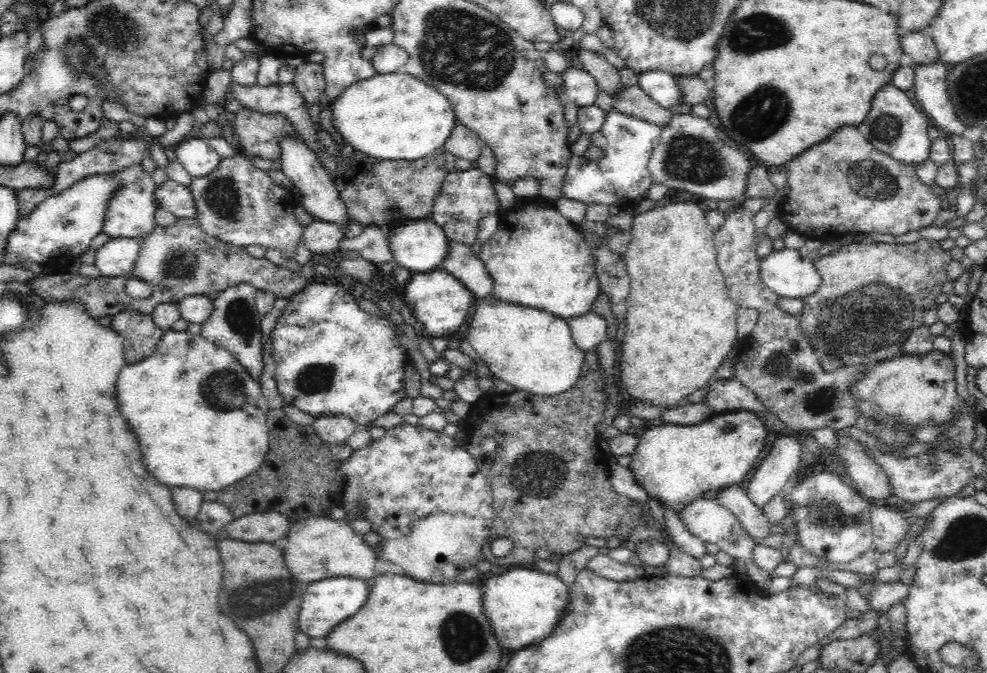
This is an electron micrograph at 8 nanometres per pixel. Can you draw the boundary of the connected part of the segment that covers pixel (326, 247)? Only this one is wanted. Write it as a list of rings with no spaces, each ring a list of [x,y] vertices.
[[[314,219],[303,230],[304,244],[310,252],[327,255],[331,253],[344,238],[337,224]]]

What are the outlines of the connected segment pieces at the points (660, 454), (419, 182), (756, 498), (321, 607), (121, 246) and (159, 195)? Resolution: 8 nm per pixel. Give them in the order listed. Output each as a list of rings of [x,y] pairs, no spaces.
[[[749,410],[718,413],[700,424],[654,426],[640,436],[628,467],[649,498],[679,514],[704,492],[739,485],[754,468],[767,433],[764,420]]]
[[[443,146],[418,160],[376,160],[360,152],[356,155],[356,152],[347,167],[339,166],[335,185],[340,199],[353,222],[364,224],[364,228],[375,224],[387,235],[398,222],[430,219],[434,198],[440,192],[444,177],[456,171],[456,157]]]
[[[785,435],[774,442],[768,456],[758,466],[746,490],[750,500],[761,509],[776,494],[782,494],[784,484],[799,469],[801,444]]]
[[[330,577],[305,585],[298,615],[299,630],[310,638],[326,637],[337,624],[362,608],[369,593],[369,583],[359,578]]]
[[[111,238],[95,252],[94,264],[101,276],[122,276],[132,271],[140,252],[138,238]]]
[[[170,179],[156,186],[154,201],[158,208],[169,210],[177,218],[194,218],[196,205],[190,189]]]

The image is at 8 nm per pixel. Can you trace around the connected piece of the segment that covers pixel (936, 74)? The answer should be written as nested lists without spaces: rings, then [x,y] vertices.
[[[936,60],[934,64],[913,64],[914,92],[922,110],[932,125],[950,132],[951,136],[962,136],[968,127],[958,119],[951,97],[948,93],[944,63]]]

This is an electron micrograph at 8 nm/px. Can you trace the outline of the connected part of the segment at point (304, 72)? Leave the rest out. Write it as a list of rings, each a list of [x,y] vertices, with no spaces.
[[[302,62],[295,68],[292,85],[300,92],[306,102],[306,108],[317,103],[325,93],[325,78],[322,70],[322,63]]]

